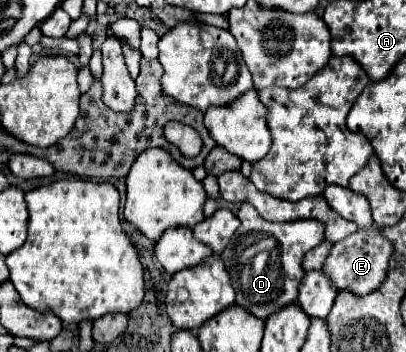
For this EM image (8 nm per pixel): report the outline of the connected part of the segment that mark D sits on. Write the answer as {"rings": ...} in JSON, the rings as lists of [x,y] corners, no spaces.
{"rings":[[[244,202],[238,210],[240,228],[220,254],[236,290],[236,304],[248,312],[268,318],[272,312],[292,304],[298,298],[298,284],[304,276],[302,256],[324,240],[324,226],[316,220],[300,220],[276,224],[260,218],[256,208]]]}

